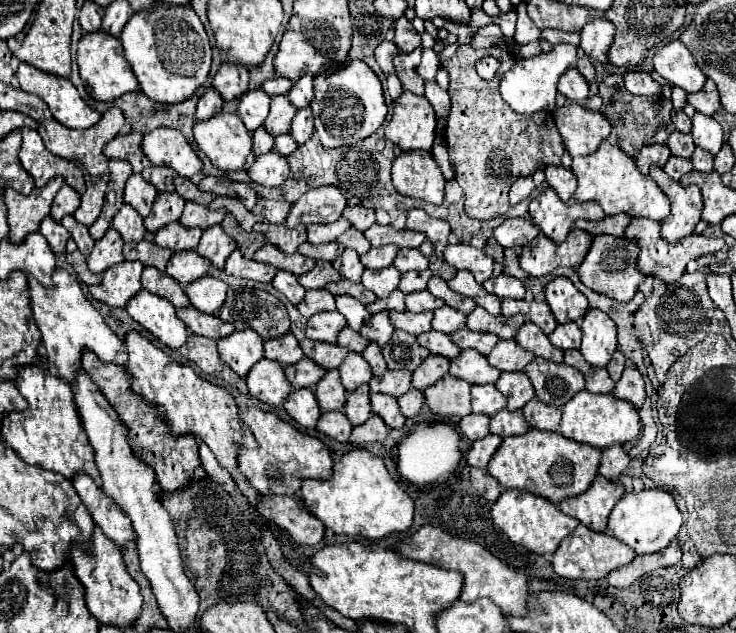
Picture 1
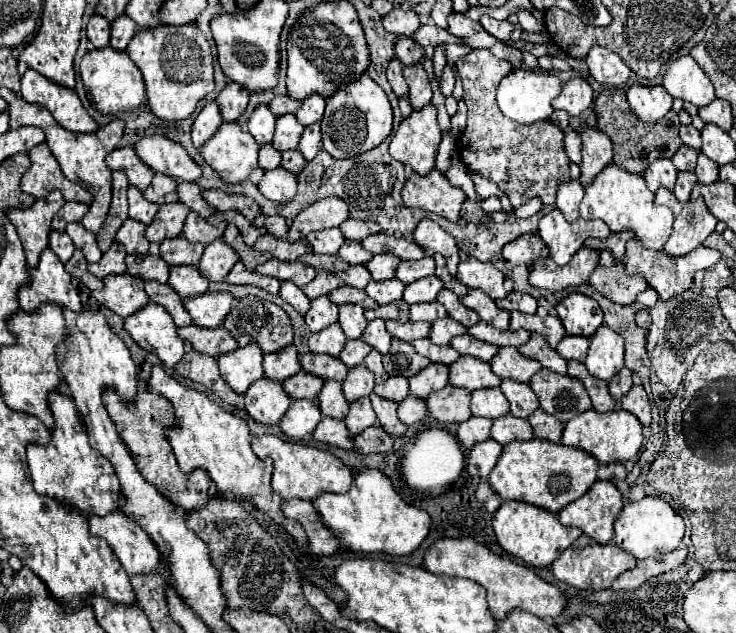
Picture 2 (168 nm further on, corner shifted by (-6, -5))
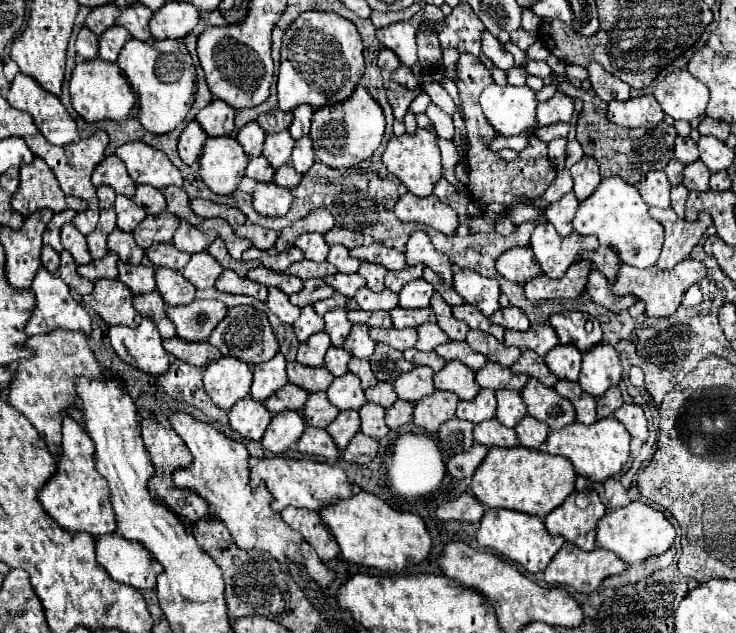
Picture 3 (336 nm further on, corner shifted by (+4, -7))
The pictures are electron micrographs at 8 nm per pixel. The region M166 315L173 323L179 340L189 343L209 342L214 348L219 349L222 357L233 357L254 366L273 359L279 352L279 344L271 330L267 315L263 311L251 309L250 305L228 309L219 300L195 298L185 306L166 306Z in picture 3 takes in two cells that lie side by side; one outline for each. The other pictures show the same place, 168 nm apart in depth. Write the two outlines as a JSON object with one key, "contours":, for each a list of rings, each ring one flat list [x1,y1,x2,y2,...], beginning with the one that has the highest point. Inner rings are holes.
{"contours":[[[195,298,185,306,166,306,166,315,174,325,176,336,189,343,207,342,227,312,228,307,219,300]],[[239,305,228,309,225,318,213,329,207,342,219,349,222,357,233,357,250,366,269,361,279,352,279,344,271,330,267,315,263,311,251,309,250,305]]]}

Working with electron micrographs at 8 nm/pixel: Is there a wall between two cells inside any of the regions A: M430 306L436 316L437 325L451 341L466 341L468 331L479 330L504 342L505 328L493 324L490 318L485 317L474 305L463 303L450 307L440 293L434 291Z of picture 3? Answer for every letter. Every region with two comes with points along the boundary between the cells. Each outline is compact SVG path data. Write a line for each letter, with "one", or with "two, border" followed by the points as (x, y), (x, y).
A: two, border (452, 307), (452, 314), (470, 329)

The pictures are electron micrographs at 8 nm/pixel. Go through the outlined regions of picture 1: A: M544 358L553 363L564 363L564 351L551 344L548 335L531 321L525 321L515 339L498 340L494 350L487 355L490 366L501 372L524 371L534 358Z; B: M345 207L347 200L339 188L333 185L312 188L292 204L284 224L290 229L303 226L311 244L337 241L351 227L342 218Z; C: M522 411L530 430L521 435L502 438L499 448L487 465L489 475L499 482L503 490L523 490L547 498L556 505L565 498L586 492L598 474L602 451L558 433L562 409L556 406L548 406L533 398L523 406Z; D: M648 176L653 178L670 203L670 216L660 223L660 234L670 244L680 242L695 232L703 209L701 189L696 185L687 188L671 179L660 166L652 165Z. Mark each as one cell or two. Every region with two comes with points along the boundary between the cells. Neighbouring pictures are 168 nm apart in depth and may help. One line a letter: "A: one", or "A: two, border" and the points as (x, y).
A: two, border (513, 339), (525, 349), (536, 356)
B: two, border (341, 217), (326, 223), (310, 223), (304, 227)
C: two, border (530, 428), (535, 427), (541, 430), (557, 432)
D: one

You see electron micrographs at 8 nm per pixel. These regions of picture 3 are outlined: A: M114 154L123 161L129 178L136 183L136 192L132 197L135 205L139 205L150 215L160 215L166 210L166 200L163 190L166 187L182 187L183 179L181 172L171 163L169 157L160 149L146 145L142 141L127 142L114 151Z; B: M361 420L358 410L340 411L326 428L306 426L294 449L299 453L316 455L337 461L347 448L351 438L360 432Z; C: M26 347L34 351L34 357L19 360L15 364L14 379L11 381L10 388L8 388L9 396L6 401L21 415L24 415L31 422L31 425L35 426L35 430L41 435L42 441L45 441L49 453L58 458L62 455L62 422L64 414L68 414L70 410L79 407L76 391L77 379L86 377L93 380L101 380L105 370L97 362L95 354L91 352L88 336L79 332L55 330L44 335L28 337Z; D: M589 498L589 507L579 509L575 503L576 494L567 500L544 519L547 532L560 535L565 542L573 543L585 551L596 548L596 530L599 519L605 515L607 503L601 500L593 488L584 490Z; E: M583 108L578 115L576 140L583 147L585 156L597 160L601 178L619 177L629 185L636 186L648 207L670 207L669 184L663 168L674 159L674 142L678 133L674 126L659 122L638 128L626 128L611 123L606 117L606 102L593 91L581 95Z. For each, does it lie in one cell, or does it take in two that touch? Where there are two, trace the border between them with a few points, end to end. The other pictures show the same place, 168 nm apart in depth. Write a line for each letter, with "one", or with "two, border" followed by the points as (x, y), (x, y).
A: two, border (136, 186), (139, 184), (150, 184), (162, 190)
B: two, border (326, 429), (333, 444), (341, 452)
C: one
D: one
E: two, border (661, 170), (653, 169), (647, 172), (640, 179), (637, 186)

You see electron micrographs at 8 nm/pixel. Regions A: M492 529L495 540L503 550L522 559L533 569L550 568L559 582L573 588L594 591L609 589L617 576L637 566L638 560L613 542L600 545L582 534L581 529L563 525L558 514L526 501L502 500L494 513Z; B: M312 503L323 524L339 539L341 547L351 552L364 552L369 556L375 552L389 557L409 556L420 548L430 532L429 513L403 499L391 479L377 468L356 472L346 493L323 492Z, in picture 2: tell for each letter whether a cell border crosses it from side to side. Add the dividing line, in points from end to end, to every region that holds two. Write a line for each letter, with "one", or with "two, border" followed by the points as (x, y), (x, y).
A: two, border (582, 534), (565, 550), (550, 567)
B: one

